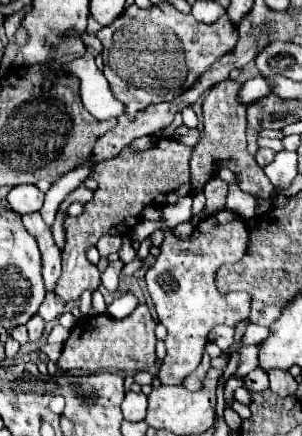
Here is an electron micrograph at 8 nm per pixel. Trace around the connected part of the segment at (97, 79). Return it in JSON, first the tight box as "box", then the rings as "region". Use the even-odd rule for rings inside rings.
{"box":[52,52,124,120],"region":[[[86,52],[82,58],[66,64],[66,66],[58,66],[56,62],[52,62],[52,67],[64,68],[78,76],[82,104],[96,120],[108,120],[108,118],[116,118],[116,116],[124,114],[124,104],[120,104],[114,98],[112,90],[108,86],[108,80],[96,68],[94,56],[90,52]]]}

